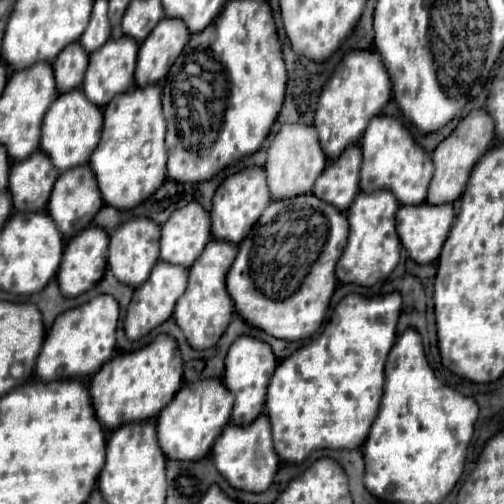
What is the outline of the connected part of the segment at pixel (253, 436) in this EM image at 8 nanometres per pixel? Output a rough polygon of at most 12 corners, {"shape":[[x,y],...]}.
{"shape":[[271,422],[227,424],[211,450],[233,488],[265,492],[279,468]]}

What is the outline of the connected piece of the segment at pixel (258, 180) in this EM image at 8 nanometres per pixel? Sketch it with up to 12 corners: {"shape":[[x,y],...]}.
{"shape":[[265,170],[219,184],[211,234],[239,244],[271,202]]}

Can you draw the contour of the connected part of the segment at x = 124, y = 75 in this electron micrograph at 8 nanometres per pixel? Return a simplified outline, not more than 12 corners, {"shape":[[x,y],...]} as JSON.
{"shape":[[111,36],[89,58],[83,92],[103,108],[135,86],[139,42]]}

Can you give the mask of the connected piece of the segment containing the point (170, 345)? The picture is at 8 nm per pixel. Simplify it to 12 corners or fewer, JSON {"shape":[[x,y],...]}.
{"shape":[[177,340],[111,358],[89,392],[101,424],[155,418],[183,386]]}

